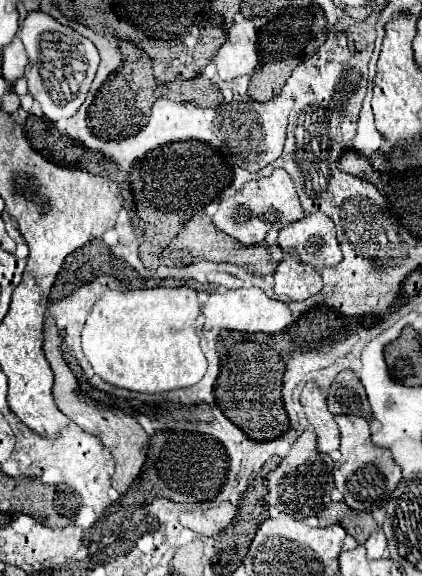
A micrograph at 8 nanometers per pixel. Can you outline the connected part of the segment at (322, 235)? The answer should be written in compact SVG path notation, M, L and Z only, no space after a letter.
M312 212L282 228L278 234L278 246L288 254L300 256L304 264L316 268L336 266L342 260L334 222L324 212Z

